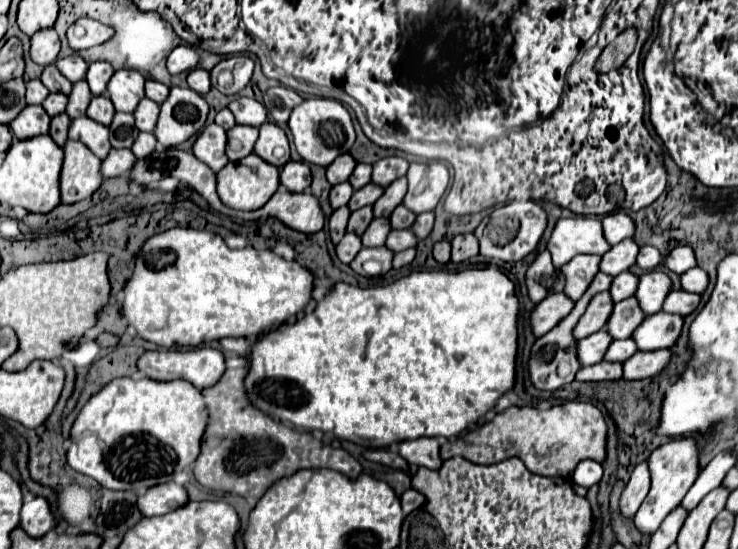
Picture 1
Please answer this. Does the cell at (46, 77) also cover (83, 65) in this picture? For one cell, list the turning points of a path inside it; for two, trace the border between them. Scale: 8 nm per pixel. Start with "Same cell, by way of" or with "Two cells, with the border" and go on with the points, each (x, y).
Two cells, with the border (56, 65), (57, 68), (61, 71), (61, 74), (64, 74), (65, 78), (68, 78), (71, 82), (74, 83)

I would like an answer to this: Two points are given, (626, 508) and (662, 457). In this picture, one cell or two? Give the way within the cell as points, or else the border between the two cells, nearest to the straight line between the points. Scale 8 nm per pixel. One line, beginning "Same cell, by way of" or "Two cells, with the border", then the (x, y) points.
Two cells, with the border (633, 519), (651, 489), (651, 473), (648, 459)

